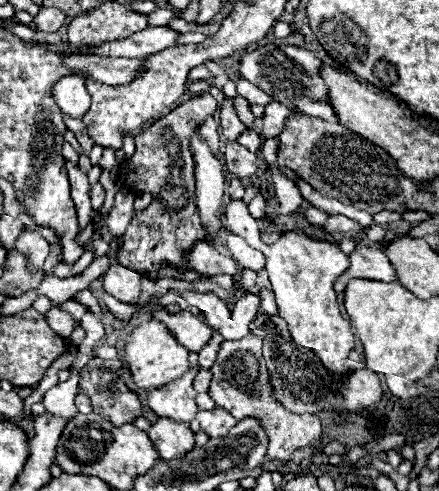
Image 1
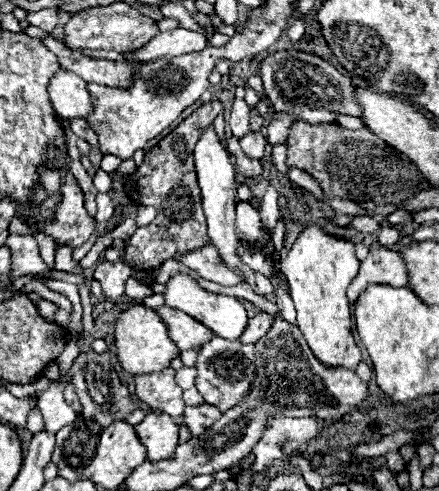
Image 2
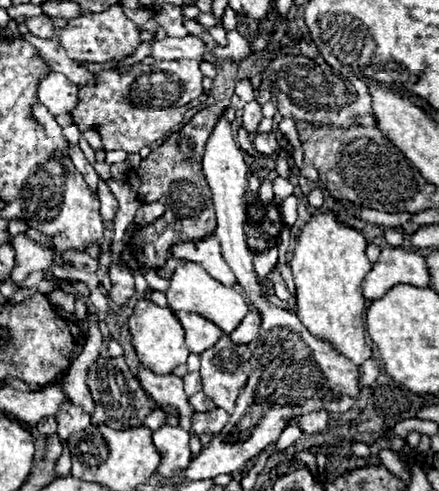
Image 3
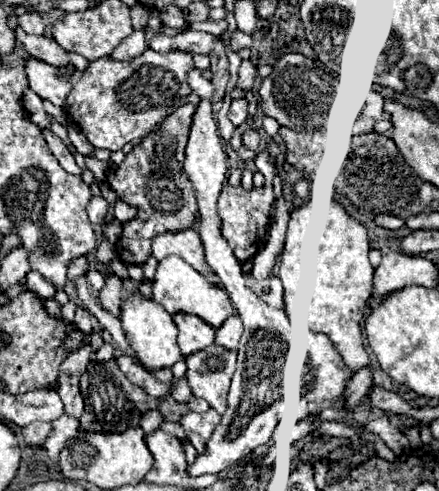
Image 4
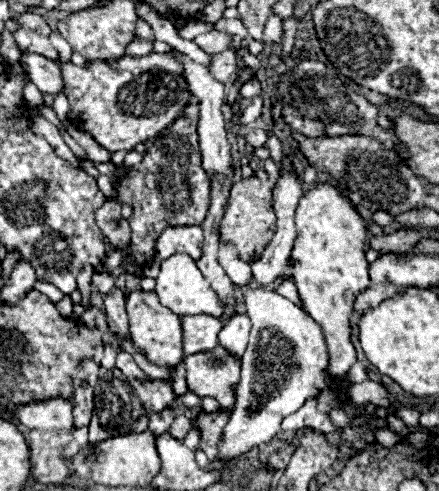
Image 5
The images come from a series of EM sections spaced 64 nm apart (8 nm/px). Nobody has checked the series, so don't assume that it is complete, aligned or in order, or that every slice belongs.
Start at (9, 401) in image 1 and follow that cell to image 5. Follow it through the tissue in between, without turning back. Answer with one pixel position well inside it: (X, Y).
(49, 413)

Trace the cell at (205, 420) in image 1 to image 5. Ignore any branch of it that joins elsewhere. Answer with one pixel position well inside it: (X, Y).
(211, 425)

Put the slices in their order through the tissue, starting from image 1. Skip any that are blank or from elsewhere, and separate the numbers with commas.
1, 2, 3, 4, 5

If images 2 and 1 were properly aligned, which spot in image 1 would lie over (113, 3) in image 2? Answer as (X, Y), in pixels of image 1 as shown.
(104, 0)

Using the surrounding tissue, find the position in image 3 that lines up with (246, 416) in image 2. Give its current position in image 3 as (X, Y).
(251, 417)

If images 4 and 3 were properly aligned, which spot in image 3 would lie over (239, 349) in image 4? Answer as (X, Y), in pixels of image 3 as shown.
(252, 349)

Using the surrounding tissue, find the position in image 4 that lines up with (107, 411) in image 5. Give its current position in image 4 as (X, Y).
(100, 408)

